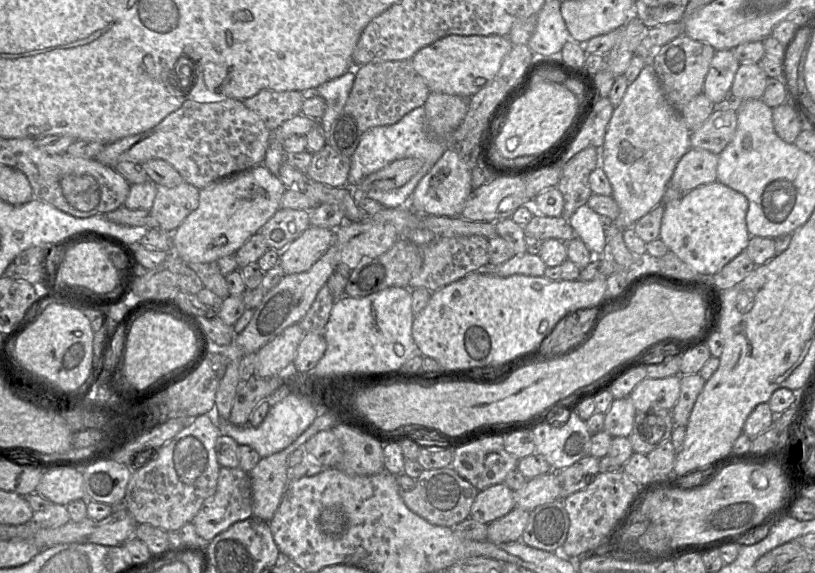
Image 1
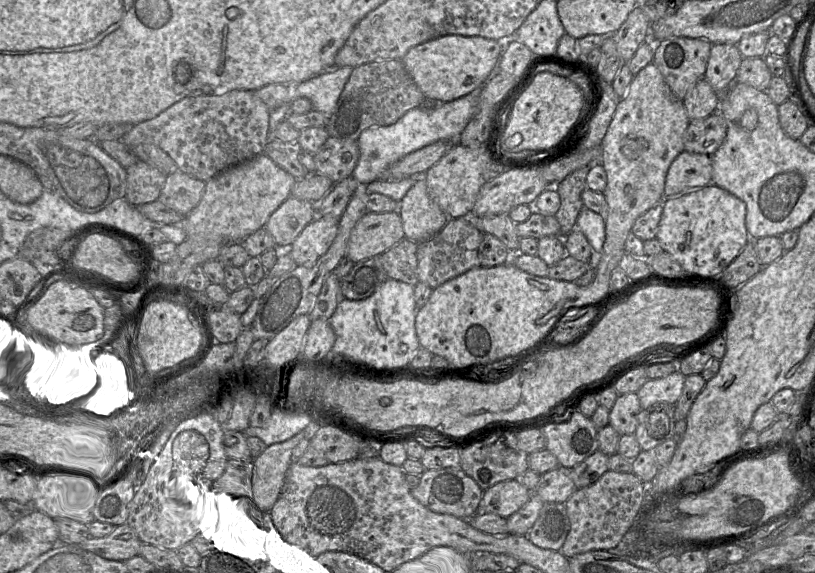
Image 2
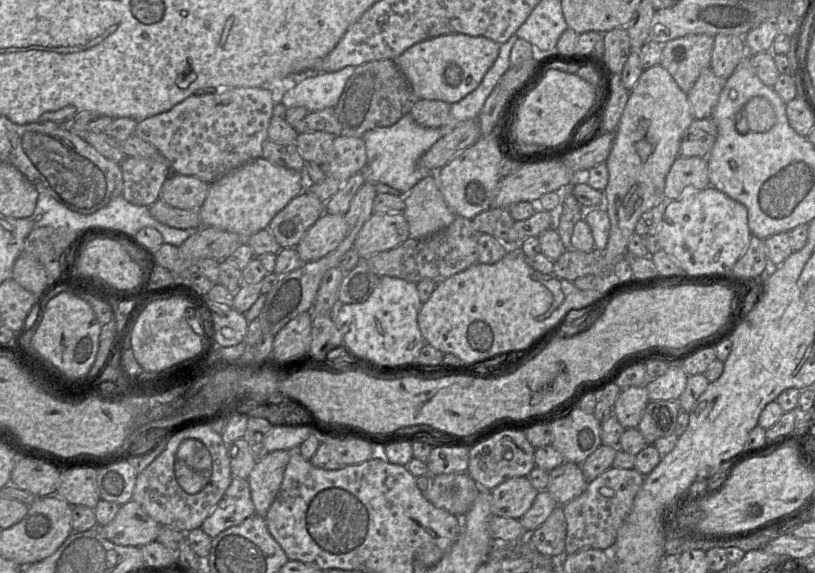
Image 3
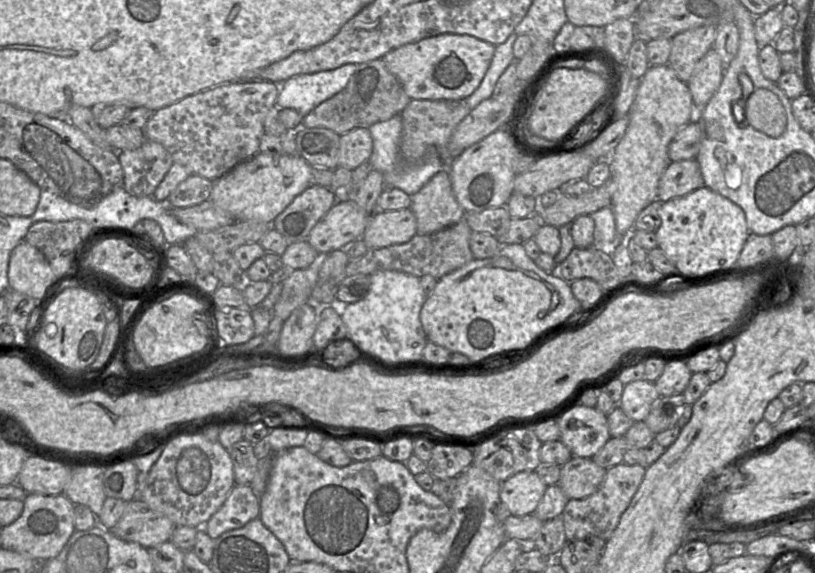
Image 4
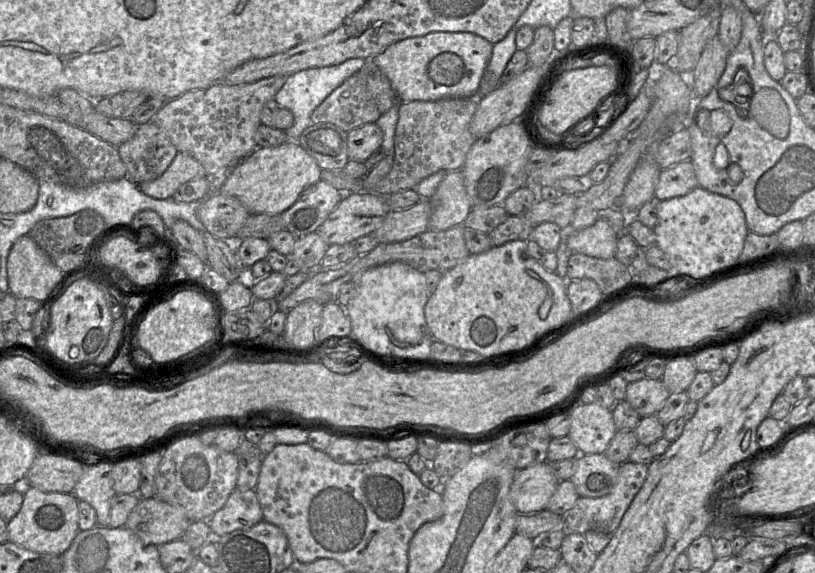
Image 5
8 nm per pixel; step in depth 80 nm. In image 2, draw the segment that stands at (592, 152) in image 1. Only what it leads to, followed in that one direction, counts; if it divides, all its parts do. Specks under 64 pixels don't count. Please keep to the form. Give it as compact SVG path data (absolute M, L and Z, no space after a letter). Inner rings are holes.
M583 167L571 173L553 186L560 196L560 208L555 217L560 225L562 238L576 228L577 218L583 208L582 192L587 188L586 177L590 167Z

